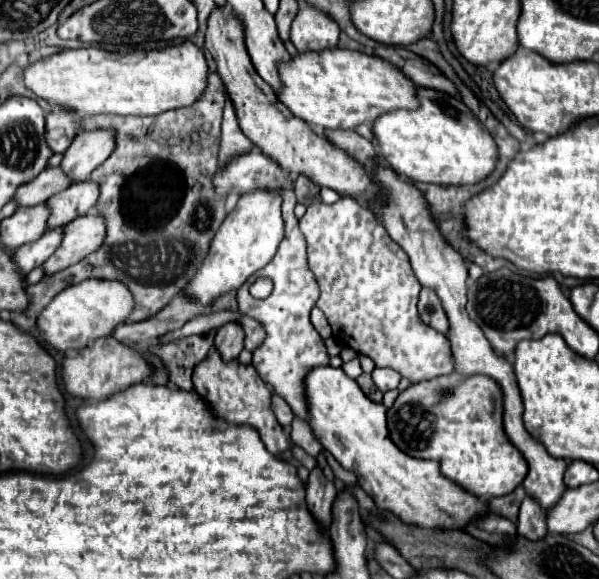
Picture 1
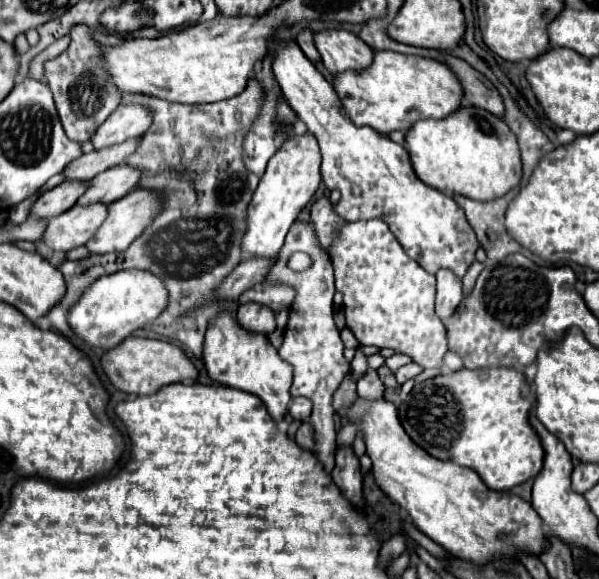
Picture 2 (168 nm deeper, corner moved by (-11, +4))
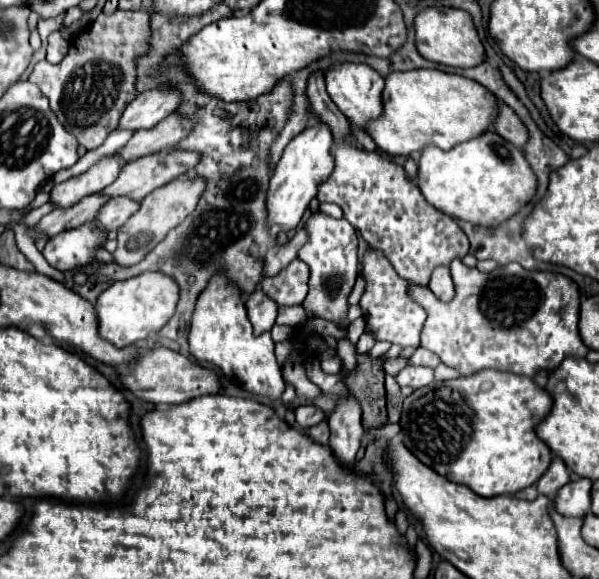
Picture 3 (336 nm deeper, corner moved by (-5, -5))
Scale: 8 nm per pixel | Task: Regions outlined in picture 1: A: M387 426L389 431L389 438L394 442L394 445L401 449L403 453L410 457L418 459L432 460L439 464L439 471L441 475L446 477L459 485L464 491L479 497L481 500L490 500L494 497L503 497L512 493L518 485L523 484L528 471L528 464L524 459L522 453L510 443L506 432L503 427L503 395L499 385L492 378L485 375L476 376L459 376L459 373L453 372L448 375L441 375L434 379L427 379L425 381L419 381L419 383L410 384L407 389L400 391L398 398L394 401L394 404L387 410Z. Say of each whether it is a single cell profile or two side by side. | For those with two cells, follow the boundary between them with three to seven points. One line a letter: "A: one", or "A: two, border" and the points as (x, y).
A: one

